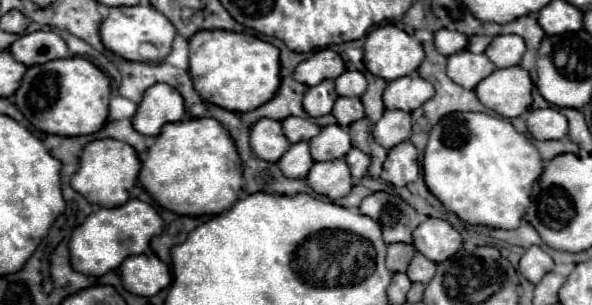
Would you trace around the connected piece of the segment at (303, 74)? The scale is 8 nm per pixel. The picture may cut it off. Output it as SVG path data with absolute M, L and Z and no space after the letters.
M320 49L310 59L302 61L296 67L294 77L296 77L296 81L312 87L312 85L318 85L324 79L336 79L344 71L346 71L344 61L336 51Z

